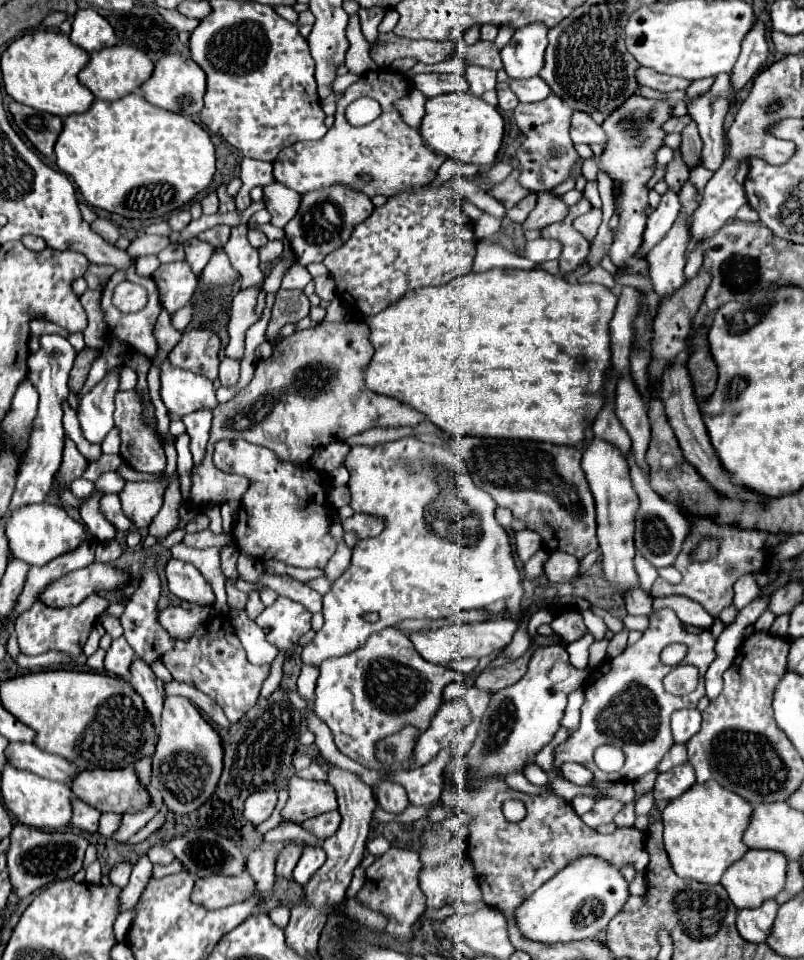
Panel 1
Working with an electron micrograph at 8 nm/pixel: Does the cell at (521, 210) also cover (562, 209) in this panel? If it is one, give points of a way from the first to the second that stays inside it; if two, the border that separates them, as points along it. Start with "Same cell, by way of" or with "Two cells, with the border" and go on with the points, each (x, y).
Two cells, with the border (521, 226), (524, 223), (524, 220), (526, 220), (526, 218), (530, 215), (530, 212), (536, 207), (539, 198), (539, 193)

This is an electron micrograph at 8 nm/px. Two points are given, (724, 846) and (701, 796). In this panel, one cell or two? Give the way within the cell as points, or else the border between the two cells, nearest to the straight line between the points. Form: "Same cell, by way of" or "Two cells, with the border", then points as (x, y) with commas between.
Same cell, by way of (716, 851)

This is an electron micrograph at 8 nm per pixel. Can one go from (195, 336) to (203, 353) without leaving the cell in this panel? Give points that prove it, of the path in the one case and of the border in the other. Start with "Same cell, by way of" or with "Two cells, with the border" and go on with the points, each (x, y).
Same cell, by way of (197, 345)

